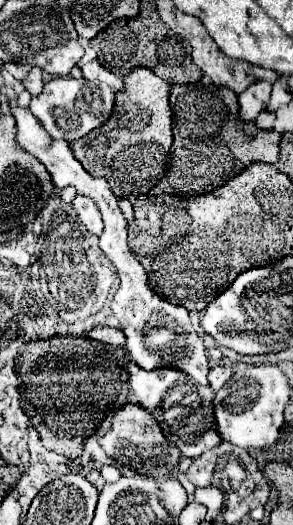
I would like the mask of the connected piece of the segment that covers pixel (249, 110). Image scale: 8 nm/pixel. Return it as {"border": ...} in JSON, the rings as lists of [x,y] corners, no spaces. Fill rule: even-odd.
{"border":[[[259,80],[251,84],[245,92],[239,94],[239,118],[249,122],[255,120],[259,112],[263,112],[269,104],[269,94],[271,94],[271,84],[265,80]]]}

